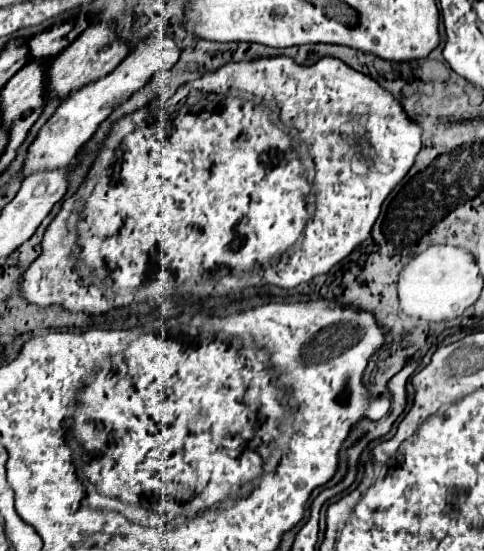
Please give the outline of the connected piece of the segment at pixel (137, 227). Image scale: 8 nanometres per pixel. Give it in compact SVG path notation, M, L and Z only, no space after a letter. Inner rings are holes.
M270 56L270 58L252 58L252 60L240 60L240 62L226 62L218 70L206 72L202 78L182 84L170 100L166 104L162 104L162 108L156 114L148 108L140 108L140 110L134 110L132 114L122 116L120 120L116 120L112 124L111 131L103 141L98 158L96 158L96 164L90 168L90 174L86 176L84 184L76 190L76 194L70 198L70 202L68 200L64 202L58 216L46 228L46 234L44 234L44 240L42 240L42 254L20 276L18 290L20 290L20 296L26 302L36 304L36 306L62 306L68 312L84 312L88 316L100 316L100 314L108 314L116 308L132 304L138 298L138 294L142 292L144 286L148 286L148 289L164 288L164 284L170 278L176 280L176 294L180 294L184 298L188 298L188 296L206 298L206 296L220 296L216 286L212 286L208 282L208 274L240 274L240 276L248 274L250 284L254 282L254 284L262 286L264 284L264 270L268 270L268 282L270 284L274 284L278 288L286 288L286 290L294 288L294 286L298 286L302 282L308 282L316 276L328 274L356 246L360 246L364 240L368 240L372 236L372 226L374 226L374 222L380 214L382 202L396 188L396 184L408 174L408 170L416 162L416 156L422 148L422 128L416 120L412 120L406 114L406 110L402 106L402 100L392 96L372 76L354 70L346 62L342 62L338 58L332 58L332 56L322 56L318 62L314 62L310 66L302 66L302 64L294 62L294 58L290 58L290 56ZM303 142L310 146L310 154L312 154L314 161L309 154L308 146ZM290 149L295 151L296 154L299 154L296 151L297 149L305 149L305 156L300 156L304 176L300 174L300 170L292 162ZM115 161L120 162L120 174L116 174L116 178L108 178L108 174L100 174L105 169L110 169ZM308 196L313 196L313 201L309 202ZM156 232L180 232L180 236L182 236L184 258L180 258L180 262L184 262L184 264L180 264L178 270L174 270L174 274L170 274L168 270L160 270L158 274L148 274L148 268L150 268L150 262L152 262L150 256L158 248L158 242L160 242ZM74 264L78 264L78 272L84 272L84 270L88 270L88 272L86 274L72 272Z

